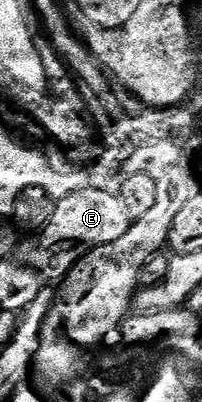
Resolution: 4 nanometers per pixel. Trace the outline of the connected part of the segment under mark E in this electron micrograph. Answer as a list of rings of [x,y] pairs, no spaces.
[[[82,186],[77,192],[60,197],[53,204],[51,222],[47,222],[47,226],[41,228],[37,238],[25,238],[20,241],[19,260],[46,281],[61,282],[84,258],[88,249],[115,242],[128,231],[130,225],[131,220],[123,211],[116,191],[104,192],[101,188]]]

